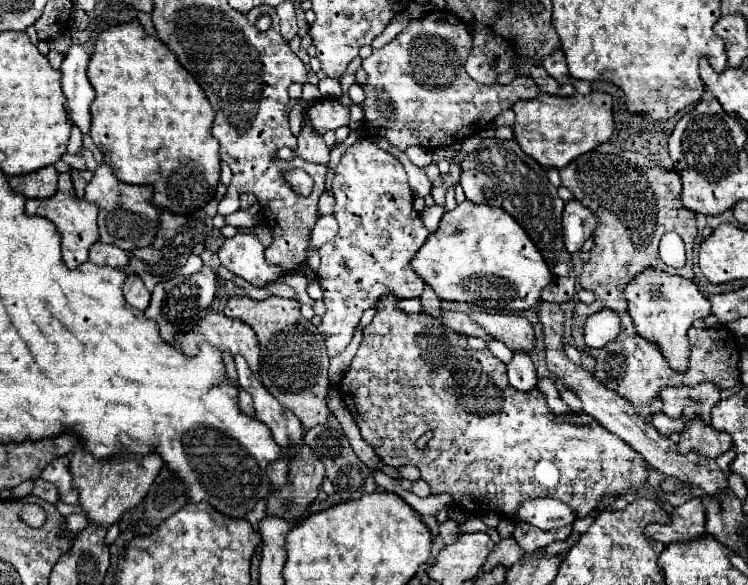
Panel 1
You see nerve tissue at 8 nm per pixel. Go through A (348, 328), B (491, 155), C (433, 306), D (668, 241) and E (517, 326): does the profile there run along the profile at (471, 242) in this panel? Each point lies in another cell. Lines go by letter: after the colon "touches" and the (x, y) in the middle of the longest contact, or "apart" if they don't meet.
A: touches (413, 257)
B: touches (534, 247)
C: touches (434, 291)
D: apart
E: touches (499, 311)

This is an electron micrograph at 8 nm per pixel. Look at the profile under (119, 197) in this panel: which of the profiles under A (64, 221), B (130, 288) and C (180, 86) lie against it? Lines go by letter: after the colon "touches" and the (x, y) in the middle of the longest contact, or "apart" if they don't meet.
A: touches (97, 214)
B: apart
C: touches (133, 184)

